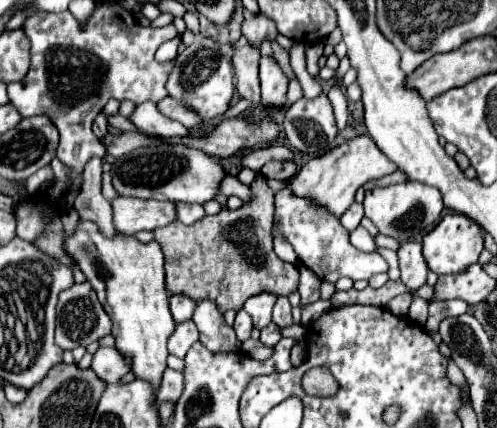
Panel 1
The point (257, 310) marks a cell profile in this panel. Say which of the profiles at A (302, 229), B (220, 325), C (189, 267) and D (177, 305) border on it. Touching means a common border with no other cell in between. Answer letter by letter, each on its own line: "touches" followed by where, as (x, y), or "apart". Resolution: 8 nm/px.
A: apart
B: apart
C: touches (256, 294)
D: apart

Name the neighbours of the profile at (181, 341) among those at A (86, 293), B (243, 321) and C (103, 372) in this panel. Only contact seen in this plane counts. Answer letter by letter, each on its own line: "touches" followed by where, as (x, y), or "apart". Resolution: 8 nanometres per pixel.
A: apart
B: apart
C: apart

